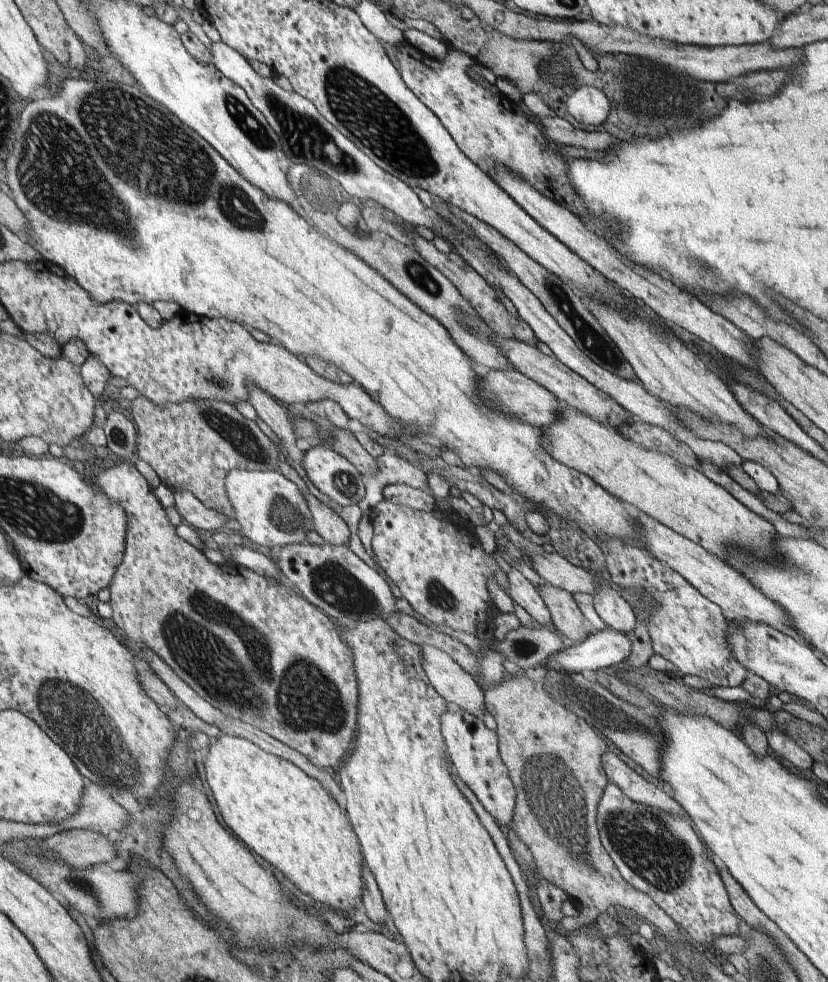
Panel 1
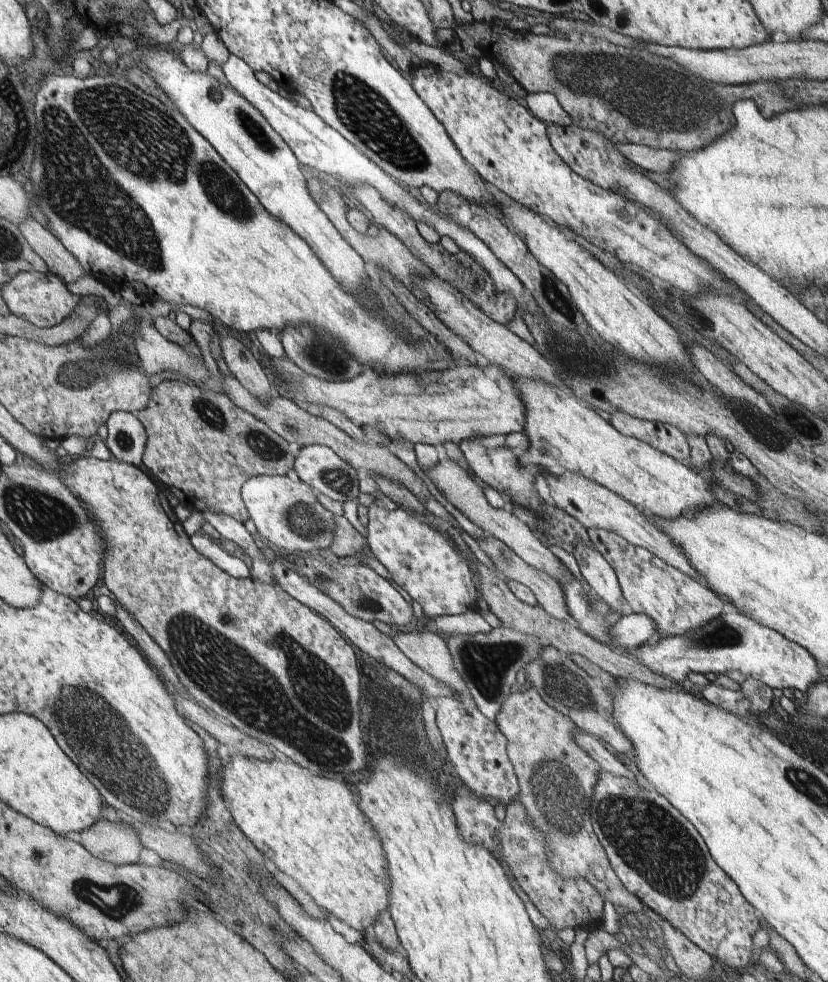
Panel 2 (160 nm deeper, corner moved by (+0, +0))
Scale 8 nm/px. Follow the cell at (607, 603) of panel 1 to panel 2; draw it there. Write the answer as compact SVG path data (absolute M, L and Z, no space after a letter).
M578 541L572 550L582 576L596 592L598 598L608 603L613 611L620 612L618 600L623 596L616 573L604 556L593 545Z

